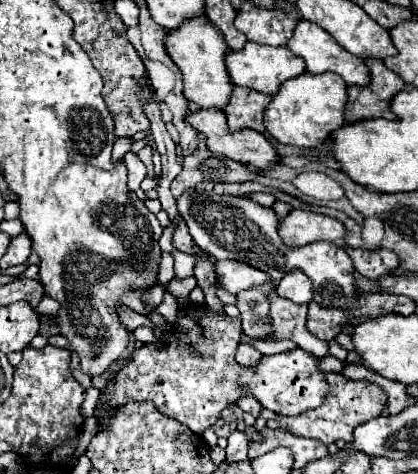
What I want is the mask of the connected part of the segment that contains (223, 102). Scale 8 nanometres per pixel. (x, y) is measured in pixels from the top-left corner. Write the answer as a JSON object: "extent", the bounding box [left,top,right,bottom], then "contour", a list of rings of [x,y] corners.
{"extent":[168,17,232,109],"contour":[[[194,17],[184,27],[168,33],[168,55],[184,77],[184,97],[198,109],[224,109],[232,95],[232,81],[226,69],[226,53],[230,51],[220,29],[208,17]]]}

